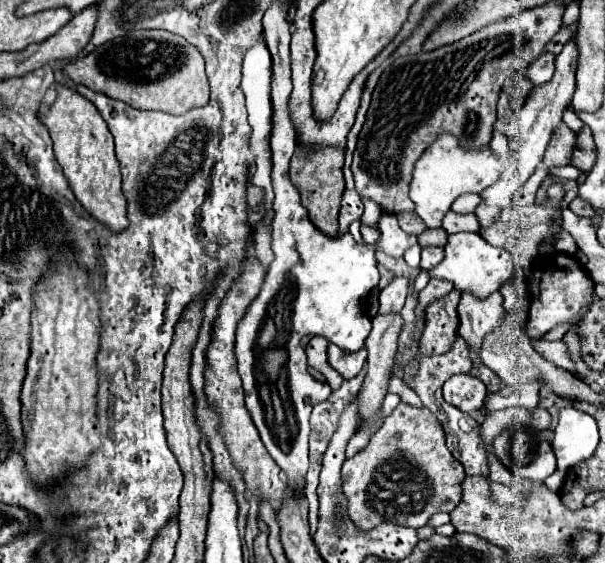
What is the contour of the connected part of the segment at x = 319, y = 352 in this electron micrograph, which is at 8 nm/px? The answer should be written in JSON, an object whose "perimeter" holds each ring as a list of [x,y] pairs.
{"perimeter":[[[311,337],[311,341],[307,343],[305,351],[307,351],[307,363],[309,363],[311,367],[315,367],[317,371],[321,371],[321,373],[325,375],[325,379],[327,379],[329,385],[339,385],[339,383],[343,383],[343,381],[341,381],[341,375],[337,375],[337,373],[329,367],[329,363],[327,363],[327,341],[325,341],[323,337]]]}

